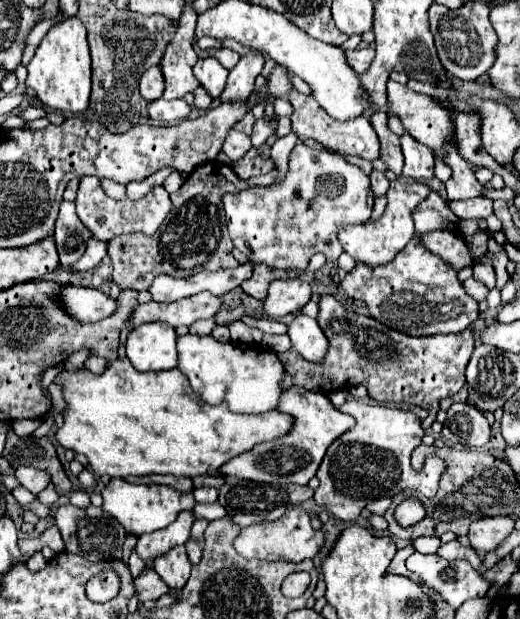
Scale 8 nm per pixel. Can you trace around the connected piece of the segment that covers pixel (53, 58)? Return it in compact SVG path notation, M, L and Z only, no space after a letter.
M68 17L50 27L36 55L28 65L26 85L36 91L36 97L50 109L64 113L82 113L88 109L90 95L90 51L86 43L86 27L78 17Z

